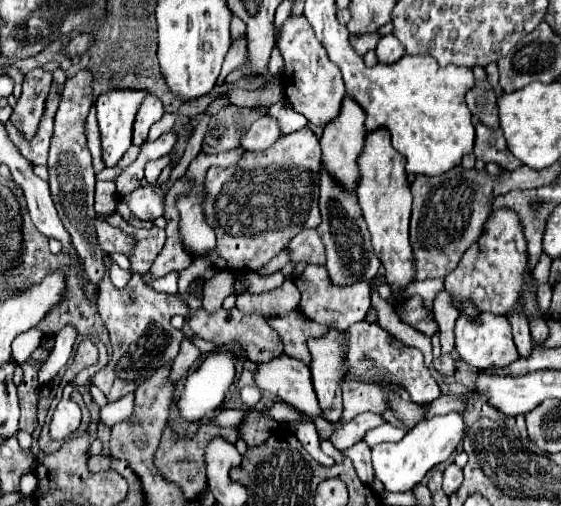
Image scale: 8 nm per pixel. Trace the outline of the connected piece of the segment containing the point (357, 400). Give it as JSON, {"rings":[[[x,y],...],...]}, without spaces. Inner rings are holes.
{"rings":[[[341,379],[343,391],[343,415],[345,419],[353,419],[361,413],[383,413],[385,411],[385,391],[381,387],[367,385],[363,381]]]}

